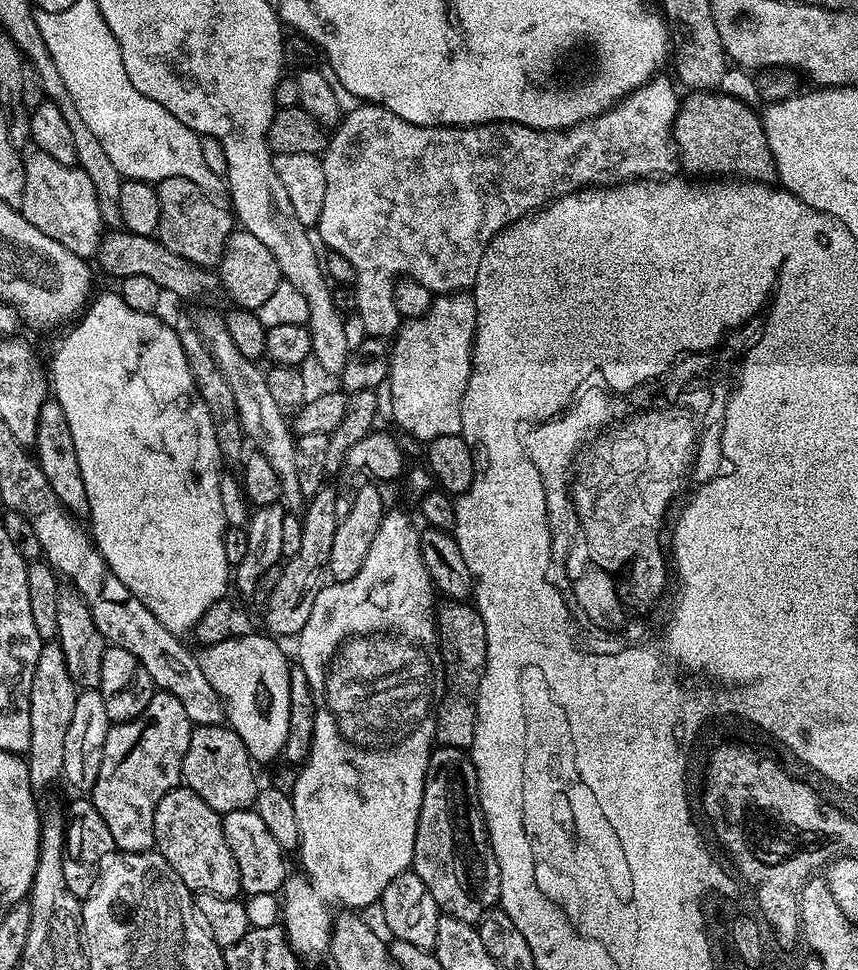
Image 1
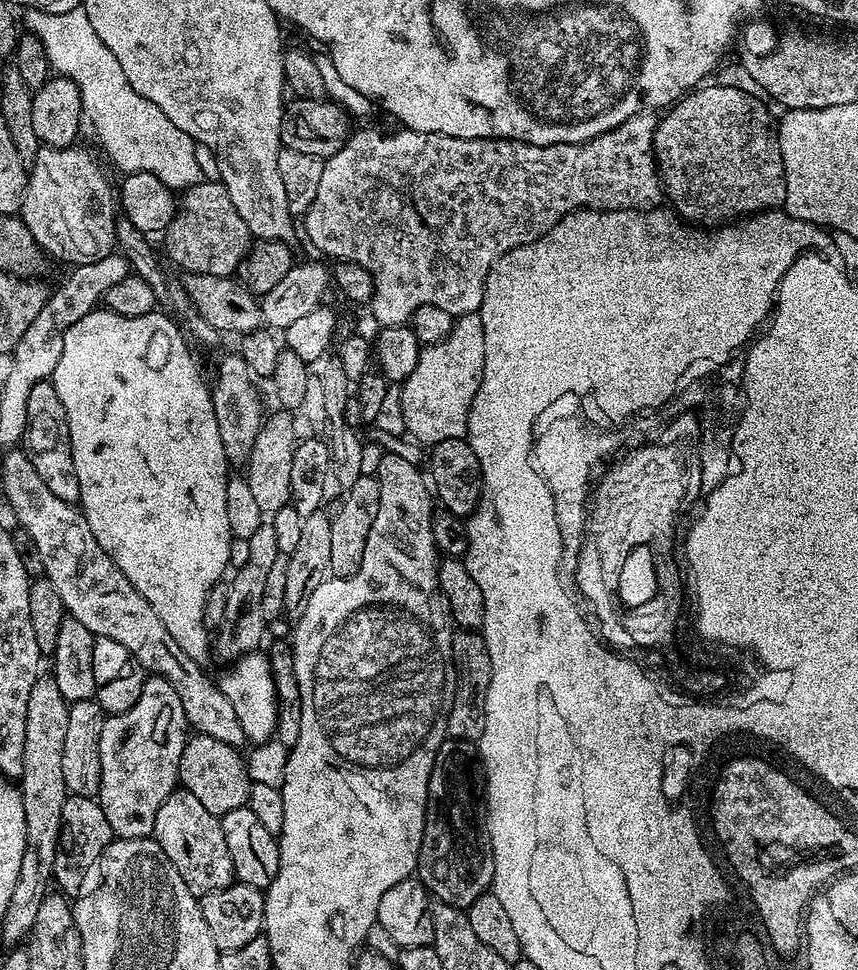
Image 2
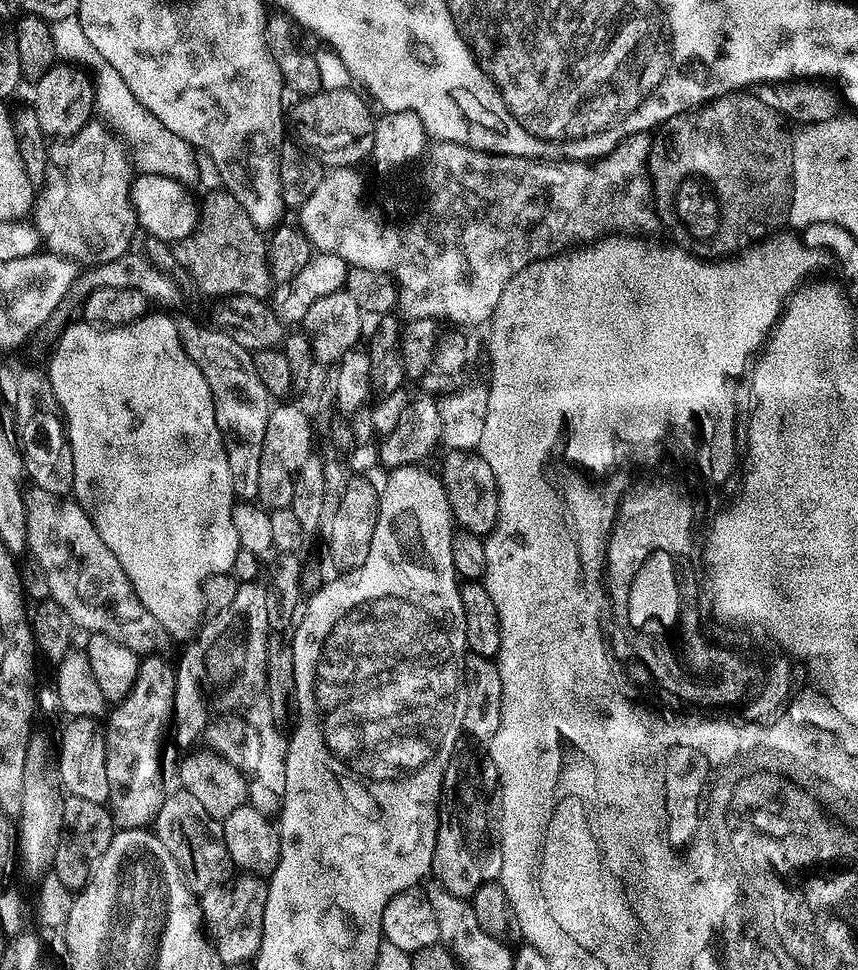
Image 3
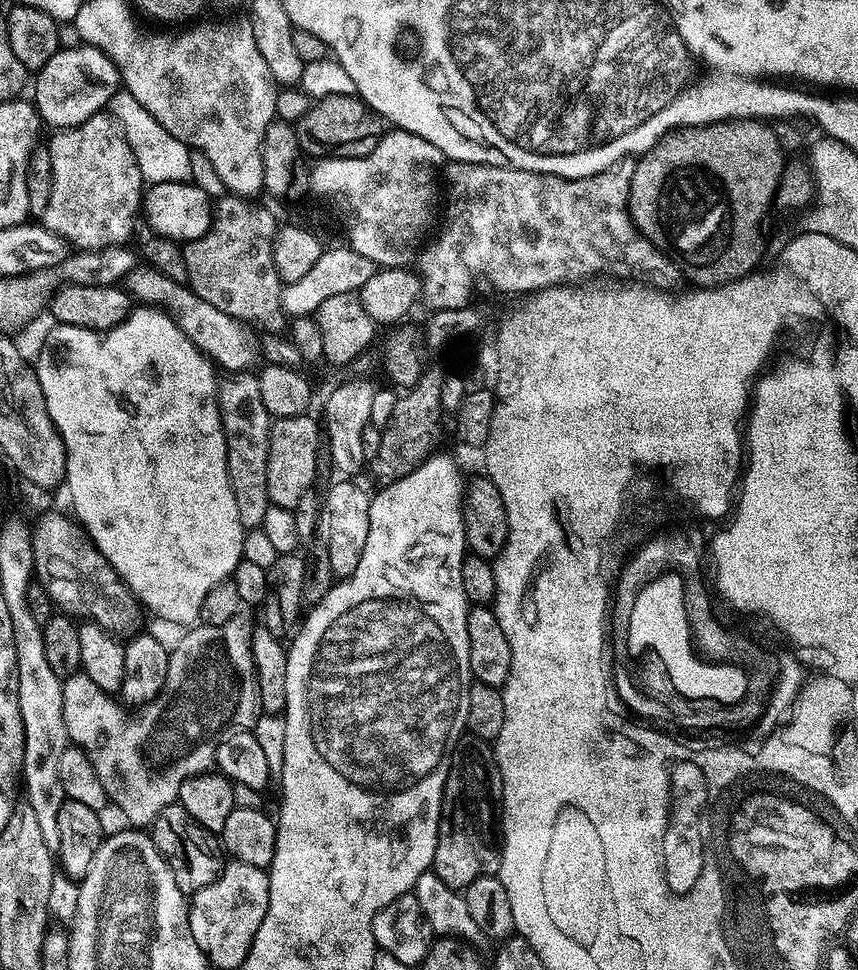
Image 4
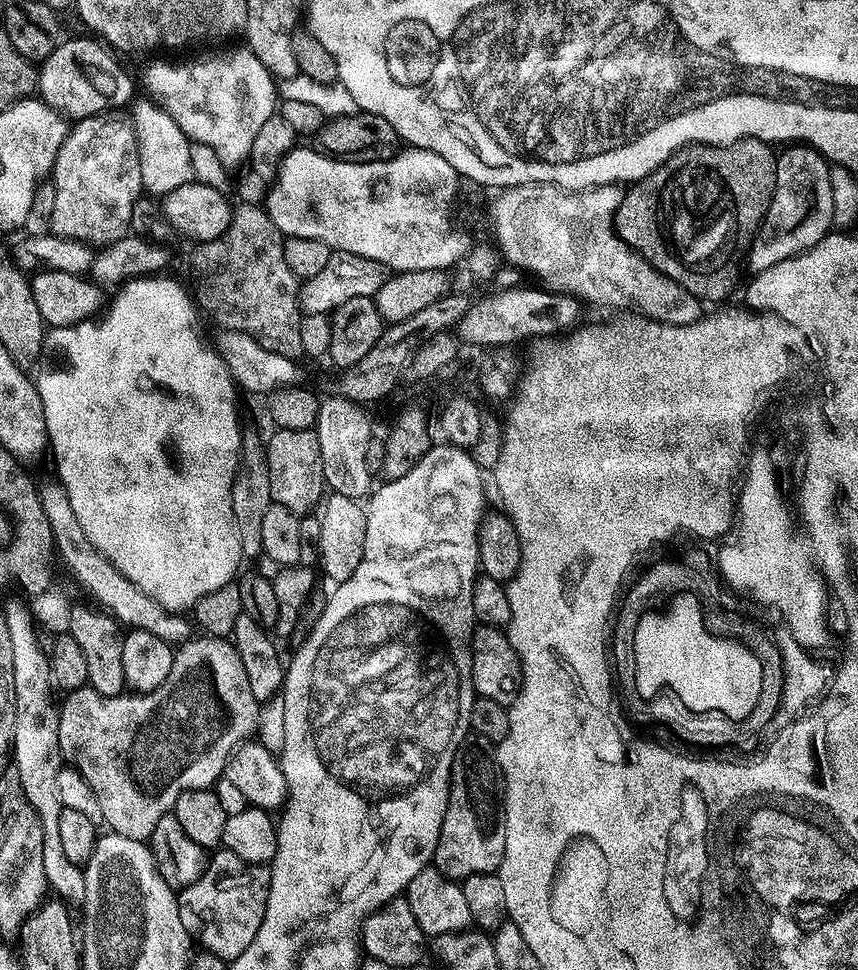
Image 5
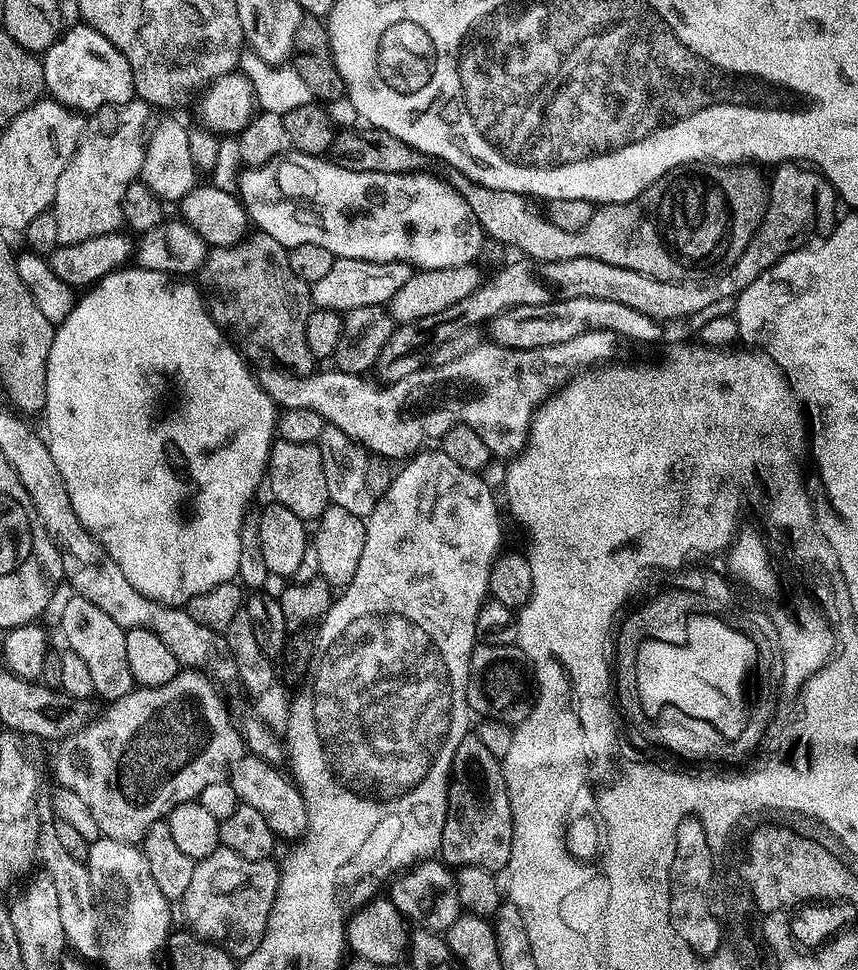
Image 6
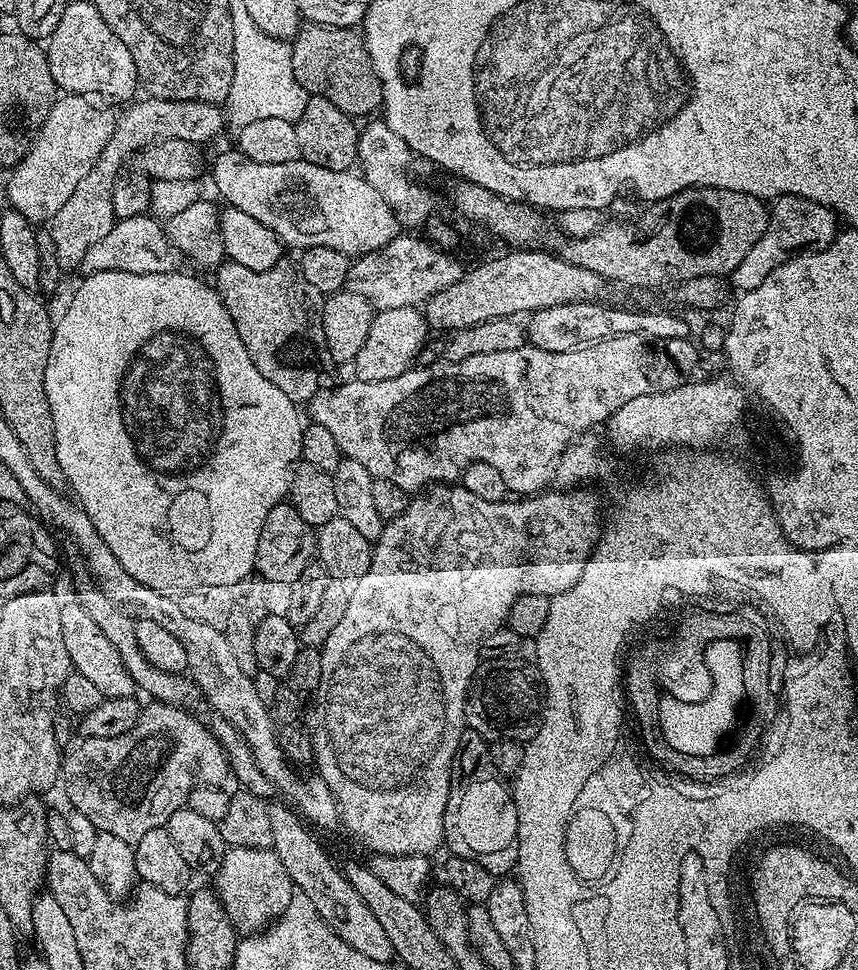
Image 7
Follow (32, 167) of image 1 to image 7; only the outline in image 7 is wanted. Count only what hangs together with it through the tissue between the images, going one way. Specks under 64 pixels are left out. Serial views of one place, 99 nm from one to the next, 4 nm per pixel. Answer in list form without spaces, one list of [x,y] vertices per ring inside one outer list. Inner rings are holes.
[[[153,96],[140,99],[133,99],[125,107],[129,108],[117,115],[116,129],[110,142],[106,142],[106,150],[102,150],[90,174],[86,174],[86,178],[78,182],[78,187],[74,194],[70,194],[66,206],[62,206],[62,210],[58,210],[58,214],[50,222],[58,262],[64,270],[79,266],[82,258],[86,258],[86,250],[90,250],[94,242],[110,234],[112,225],[117,221],[114,202],[111,201],[112,191],[120,169],[129,157],[162,140],[185,140],[191,144],[207,146],[224,128],[221,109],[210,102],[182,102]]]

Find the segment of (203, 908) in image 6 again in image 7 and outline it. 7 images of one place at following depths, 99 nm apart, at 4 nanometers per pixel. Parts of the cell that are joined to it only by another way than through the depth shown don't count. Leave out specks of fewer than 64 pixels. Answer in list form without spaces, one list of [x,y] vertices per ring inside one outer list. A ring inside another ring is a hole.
[[[233,848],[222,858],[222,866],[214,874],[214,891],[226,910],[228,920],[240,934],[263,932],[290,906],[294,885],[282,858],[271,848]]]

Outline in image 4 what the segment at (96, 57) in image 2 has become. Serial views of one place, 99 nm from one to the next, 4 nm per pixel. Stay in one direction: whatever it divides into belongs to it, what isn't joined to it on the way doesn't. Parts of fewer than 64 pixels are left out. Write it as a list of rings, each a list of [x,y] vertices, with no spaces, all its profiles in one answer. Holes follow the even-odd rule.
[[[126,90],[117,92],[112,98],[110,112],[115,116],[120,129],[124,131],[126,142],[130,142],[130,150],[134,150],[134,158],[138,162],[138,170],[149,185],[185,182],[191,177],[192,182],[205,190],[213,200],[227,195],[225,183],[218,176],[214,165],[206,158],[205,152],[200,149],[190,150],[187,144],[174,138],[174,134],[170,134],[170,130],[166,130],[166,126],[162,126],[158,118],[154,118],[154,114],[150,114],[150,110],[146,110],[146,106],[142,106],[142,102],[134,98],[134,94]],[[191,172],[192,176],[188,176]]]

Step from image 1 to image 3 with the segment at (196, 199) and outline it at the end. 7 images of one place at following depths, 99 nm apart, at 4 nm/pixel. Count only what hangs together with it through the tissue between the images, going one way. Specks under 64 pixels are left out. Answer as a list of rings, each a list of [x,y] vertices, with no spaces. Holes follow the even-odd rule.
[[[227,190],[205,191],[203,196],[199,201],[200,220],[196,223],[196,229],[193,230],[186,238],[175,241],[174,244],[177,260],[185,267],[186,271],[189,272],[189,277],[194,282],[195,290],[197,289],[200,292],[205,292],[208,296],[225,296],[225,298],[231,298],[233,296],[267,297],[274,287],[274,281],[272,278],[272,270],[268,267],[268,246],[266,243],[265,233],[258,226],[254,226],[254,222],[250,222],[250,214],[246,214],[246,210],[242,210],[242,206],[238,202],[238,198],[234,198],[234,194],[232,192]]]

